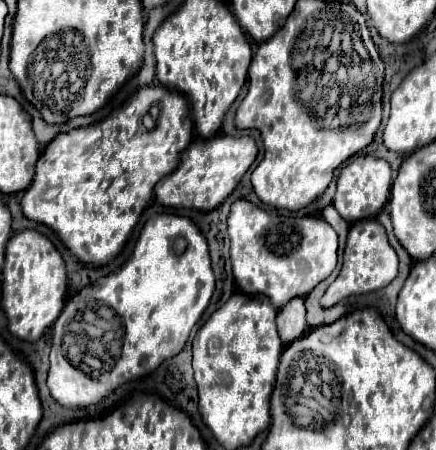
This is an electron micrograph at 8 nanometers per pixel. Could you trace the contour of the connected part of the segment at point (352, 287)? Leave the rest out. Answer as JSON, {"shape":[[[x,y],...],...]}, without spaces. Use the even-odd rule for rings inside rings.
{"shape":[[[373,218],[359,220],[359,222],[351,224],[351,228],[349,228],[341,272],[339,272],[337,280],[323,294],[321,306],[331,308],[337,302],[345,300],[347,296],[359,296],[359,294],[367,294],[367,292],[373,292],[373,290],[381,290],[395,276],[397,276],[397,254],[391,248],[391,244],[387,242],[385,228]]]}

